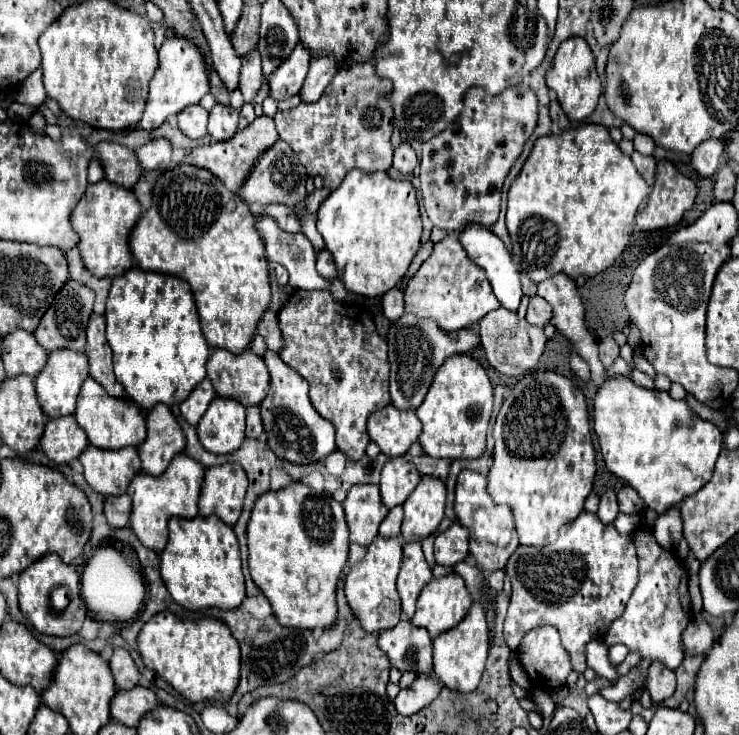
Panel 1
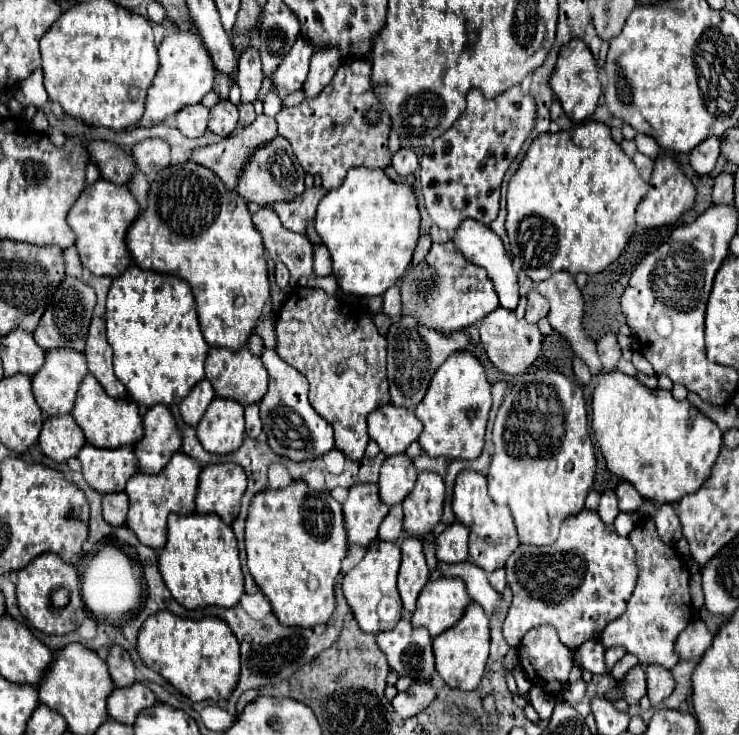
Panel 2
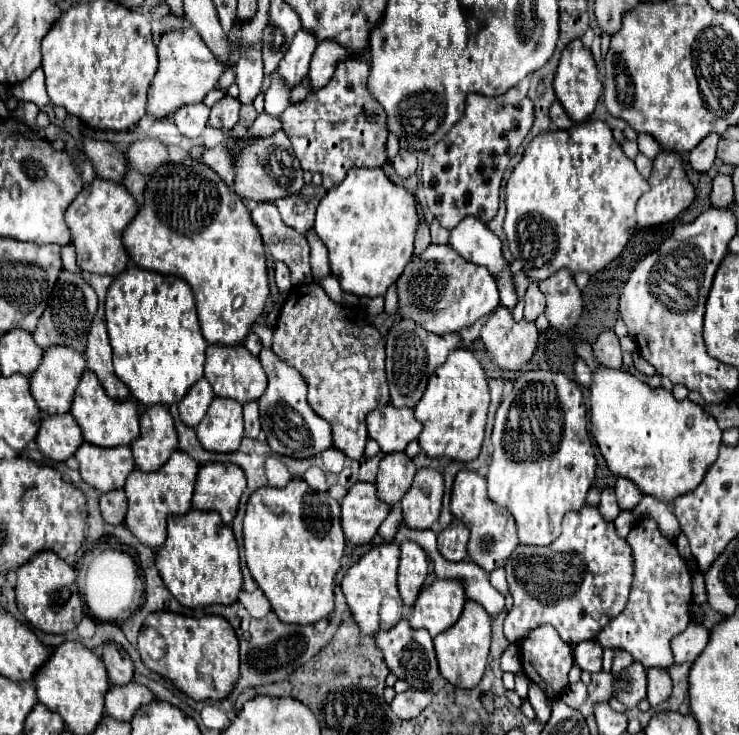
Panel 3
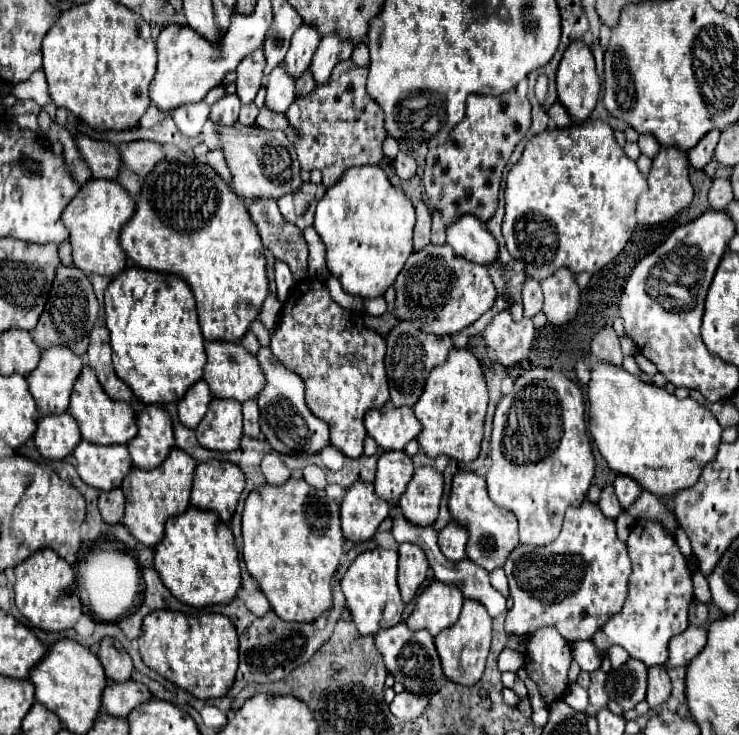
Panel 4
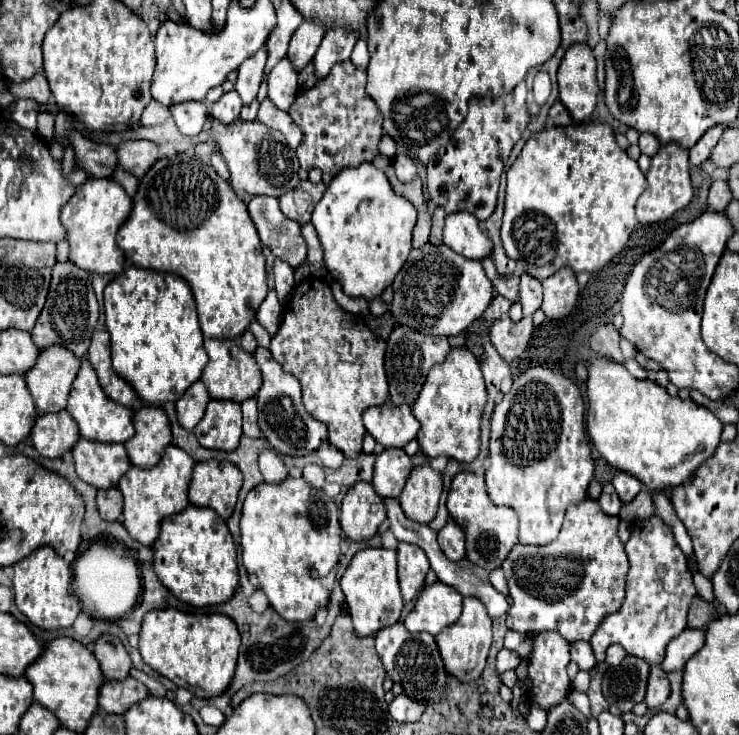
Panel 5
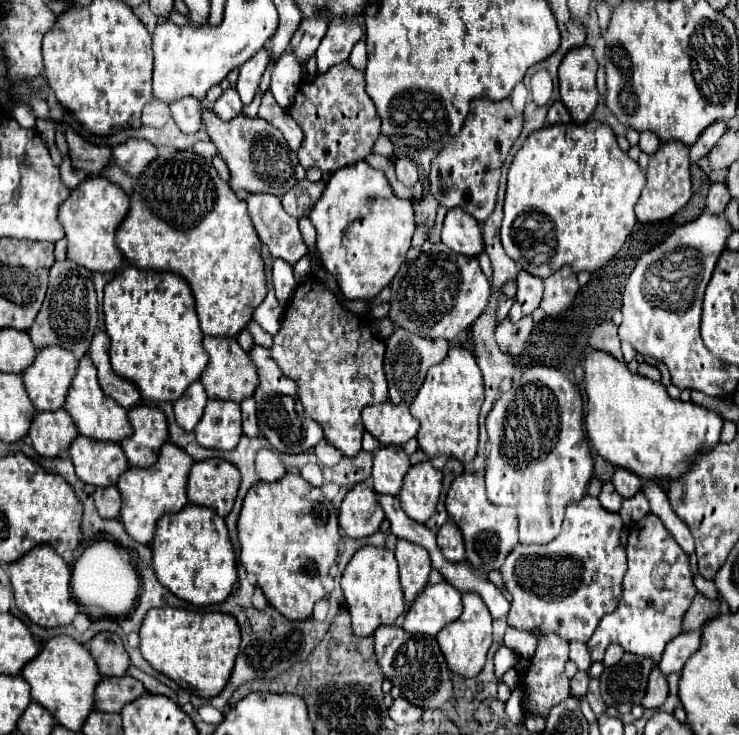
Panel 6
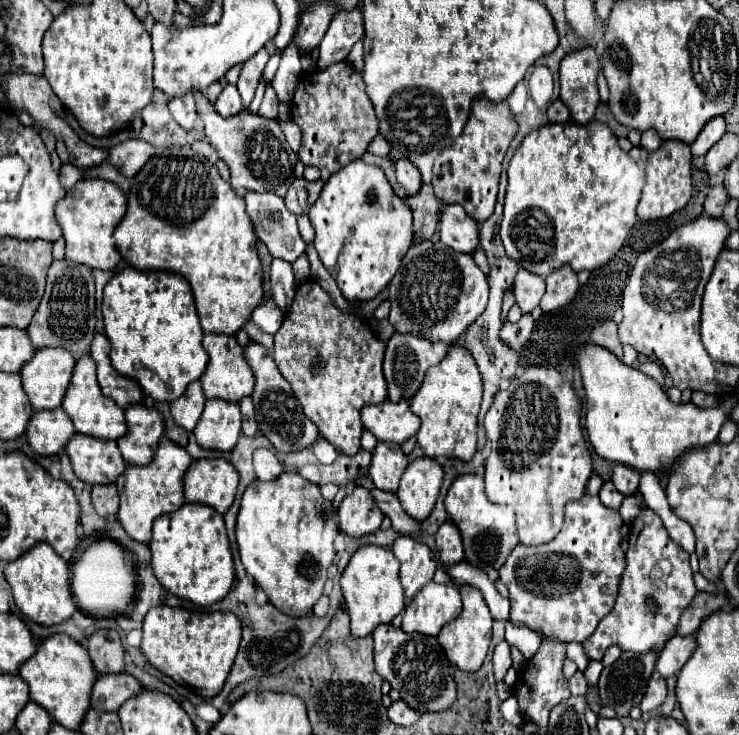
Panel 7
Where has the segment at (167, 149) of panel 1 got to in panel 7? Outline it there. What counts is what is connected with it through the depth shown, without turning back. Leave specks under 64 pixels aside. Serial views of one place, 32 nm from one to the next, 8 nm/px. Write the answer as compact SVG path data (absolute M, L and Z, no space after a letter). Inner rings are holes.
M126 140L118 146L110 148L110 162L120 168L120 172L128 178L136 176L142 166L156 154L154 146L150 146L144 140Z

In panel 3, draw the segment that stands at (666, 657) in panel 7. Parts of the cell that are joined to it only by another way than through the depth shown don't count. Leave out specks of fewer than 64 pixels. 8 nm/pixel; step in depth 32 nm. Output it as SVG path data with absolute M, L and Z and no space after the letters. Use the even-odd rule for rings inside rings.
M690 622L688 628L680 636L676 636L676 640L672 640L672 652L676 664L694 662L706 648L708 640L710 640L710 632L704 628L704 624Z

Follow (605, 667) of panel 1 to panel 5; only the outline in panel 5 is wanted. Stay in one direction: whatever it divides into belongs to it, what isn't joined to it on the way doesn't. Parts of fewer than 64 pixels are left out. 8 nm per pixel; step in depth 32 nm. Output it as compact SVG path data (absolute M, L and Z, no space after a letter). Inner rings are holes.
M572 642L570 646L570 654L572 654L572 660L580 666L580 670L594 670L598 666L598 660L592 652L592 646L590 642Z

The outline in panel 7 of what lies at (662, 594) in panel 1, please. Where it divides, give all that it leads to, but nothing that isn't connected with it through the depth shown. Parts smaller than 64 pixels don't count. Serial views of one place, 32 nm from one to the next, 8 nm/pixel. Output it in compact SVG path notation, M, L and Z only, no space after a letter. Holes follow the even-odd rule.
M644 508L642 514L632 522L626 550L626 572L620 582L620 596L614 610L604 616L596 632L584 642L584 648L592 660L602 660L608 646L618 644L630 652L656 652L660 654L664 644L676 634L682 612L690 606L696 596L689 563L690 555L684 552L666 532L658 514ZM648 600L654 608L648 606Z

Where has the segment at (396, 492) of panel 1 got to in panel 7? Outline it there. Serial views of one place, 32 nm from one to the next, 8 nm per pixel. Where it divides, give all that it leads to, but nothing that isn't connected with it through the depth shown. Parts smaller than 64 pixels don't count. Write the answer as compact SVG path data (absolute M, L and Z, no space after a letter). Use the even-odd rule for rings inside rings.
M378 442L378 446L372 452L370 480L378 490L396 492L408 464L408 456L402 452L398 444Z

